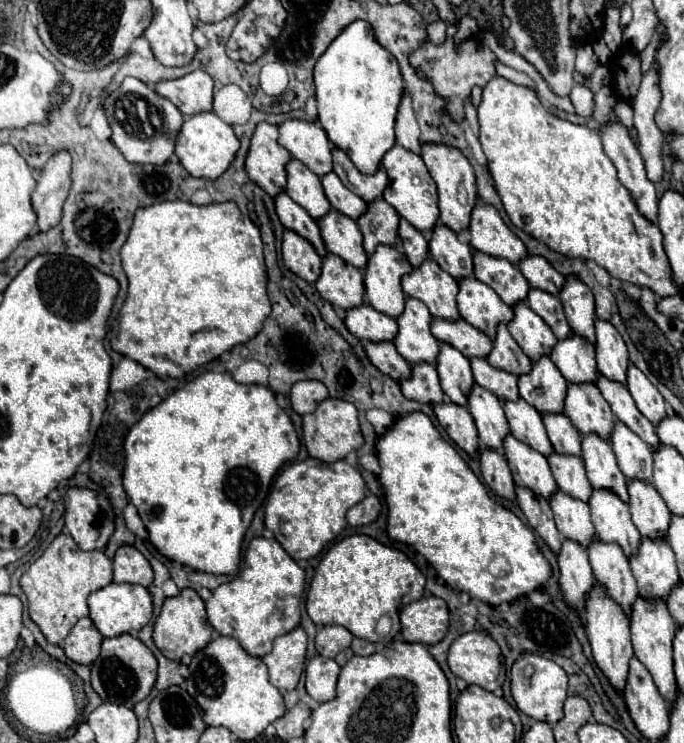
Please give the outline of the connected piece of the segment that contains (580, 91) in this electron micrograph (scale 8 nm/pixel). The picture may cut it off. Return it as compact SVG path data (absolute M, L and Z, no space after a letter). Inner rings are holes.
M576 85L570 93L570 99L576 107L576 113L582 115L582 117L590 117L592 115L592 107L594 107L594 101L592 101L592 91L582 87L582 85Z

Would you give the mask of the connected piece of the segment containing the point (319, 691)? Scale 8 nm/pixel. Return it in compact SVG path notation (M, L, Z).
M314 657L306 665L306 691L308 695L318 701L330 701L336 697L336 681L338 681L340 665L328 657Z

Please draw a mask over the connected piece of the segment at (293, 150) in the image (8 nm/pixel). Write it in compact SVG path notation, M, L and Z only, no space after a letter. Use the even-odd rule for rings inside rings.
M288 119L278 129L278 143L286 147L292 157L302 161L312 173L322 177L332 171L332 145L322 127L302 119Z

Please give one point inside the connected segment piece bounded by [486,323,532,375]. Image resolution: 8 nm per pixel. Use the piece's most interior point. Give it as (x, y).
(506, 354)

